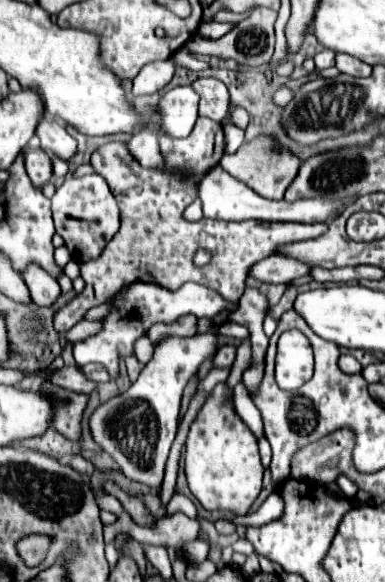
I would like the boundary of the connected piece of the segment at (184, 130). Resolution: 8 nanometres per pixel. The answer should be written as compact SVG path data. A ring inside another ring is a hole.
M174 87L168 91L154 111L162 113L160 133L168 133L170 137L186 137L190 135L196 119L198 119L198 101L194 87Z

